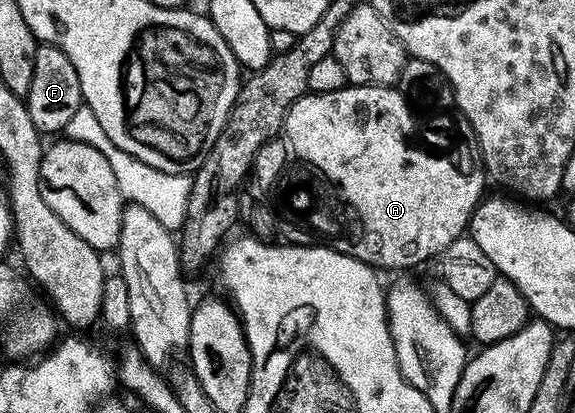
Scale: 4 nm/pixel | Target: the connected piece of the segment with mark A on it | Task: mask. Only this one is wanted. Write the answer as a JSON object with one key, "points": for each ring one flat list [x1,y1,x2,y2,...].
{"points":[[347,85,332,93,301,95,286,114,284,138,289,150,293,154,295,151,306,167,316,163,331,179,338,180,365,219,370,238,356,245,348,245,344,238,339,238,337,250,375,269,391,267,398,271,401,267,426,263,433,255,434,258,441,256,452,241,467,234,472,213,487,194,486,168,482,166,472,125,466,118,461,113,450,115,448,129,444,133,446,147,442,147,442,151,422,151,422,147,418,147,418,139,414,139,414,127,410,127,410,121,416,115,409,106,411,104,406,96,393,86]]}

